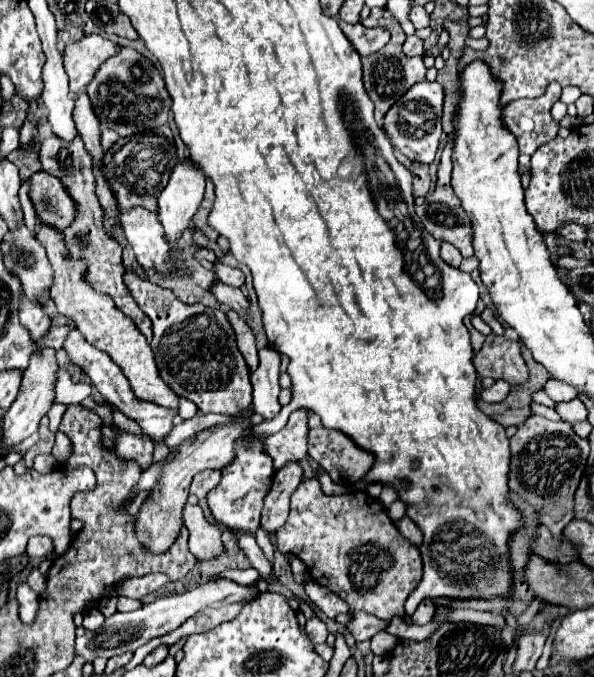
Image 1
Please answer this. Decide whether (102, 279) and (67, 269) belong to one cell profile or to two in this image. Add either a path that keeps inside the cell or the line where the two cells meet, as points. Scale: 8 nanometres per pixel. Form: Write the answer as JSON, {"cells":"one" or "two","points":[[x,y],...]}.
{"cells":"two","points":[[68,250],[73,259],[84,259],[85,263],[87,263],[86,276],[90,284],[93,284],[93,287],[98,292],[110,295],[111,297]]}

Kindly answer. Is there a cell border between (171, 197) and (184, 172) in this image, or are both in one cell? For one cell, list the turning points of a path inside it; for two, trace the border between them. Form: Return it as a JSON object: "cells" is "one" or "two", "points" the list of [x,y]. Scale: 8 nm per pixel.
{"cells":"one","points":[[181,186]]}

